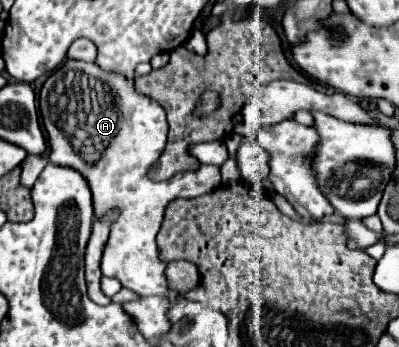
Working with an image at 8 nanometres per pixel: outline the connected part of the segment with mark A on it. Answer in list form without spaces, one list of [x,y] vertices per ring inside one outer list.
[[[67,58],[65,64],[57,72],[53,72],[47,78],[47,82],[43,84],[41,94],[39,94],[39,110],[41,110],[43,126],[45,126],[45,132],[47,132],[47,138],[49,138],[47,140],[49,148],[51,148],[49,160],[53,164],[75,168],[77,172],[81,172],[91,182],[93,208],[95,208],[97,216],[107,212],[113,206],[117,206],[121,210],[121,216],[111,224],[109,240],[105,244],[103,258],[101,258],[101,272],[105,276],[117,278],[125,288],[129,288],[129,290],[133,290],[141,296],[159,294],[159,296],[167,296],[167,298],[175,300],[171,310],[169,310],[169,322],[177,322],[187,314],[199,312],[201,304],[181,300],[177,292],[167,290],[167,282],[165,282],[165,274],[163,274],[165,264],[159,260],[155,236],[161,228],[165,206],[172,200],[195,198],[218,188],[221,185],[220,168],[217,168],[217,166],[201,166],[197,172],[181,172],[167,182],[147,180],[149,166],[161,156],[161,152],[165,148],[165,140],[167,140],[165,112],[153,100],[139,96],[133,90],[133,80],[125,80],[123,76],[105,72],[95,64],[87,64],[87,62]]]

